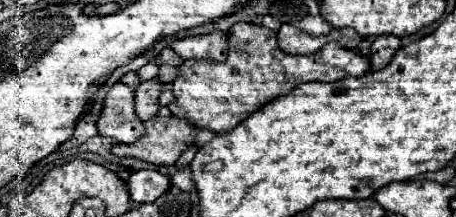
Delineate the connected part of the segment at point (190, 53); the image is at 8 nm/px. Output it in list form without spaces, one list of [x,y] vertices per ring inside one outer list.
[[[212,31],[208,35],[188,35],[172,41],[172,49],[182,59],[204,59],[212,57],[214,61],[224,61],[226,35],[222,31]]]

